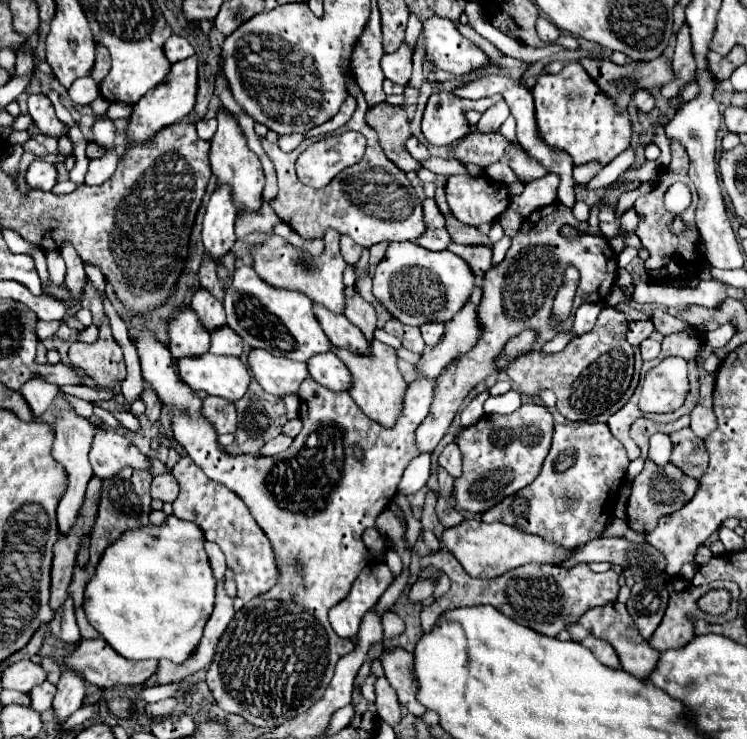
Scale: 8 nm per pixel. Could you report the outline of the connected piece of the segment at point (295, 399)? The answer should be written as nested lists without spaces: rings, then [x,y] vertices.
[[[298,394],[285,395],[285,405],[287,405],[287,421],[299,417],[299,396]]]

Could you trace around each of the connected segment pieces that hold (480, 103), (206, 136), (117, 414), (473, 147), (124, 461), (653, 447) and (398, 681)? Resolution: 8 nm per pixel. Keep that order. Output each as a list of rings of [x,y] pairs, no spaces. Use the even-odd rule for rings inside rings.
[[[493,95],[493,97],[487,97],[487,99],[477,99],[477,101],[469,101],[469,99],[467,99],[467,111],[473,109],[473,111],[483,113],[483,111],[487,111],[487,107],[495,105],[495,103],[501,101],[501,99],[503,99],[501,95]]]
[[[202,119],[196,123],[196,130],[199,137],[203,140],[210,141],[214,136],[217,129],[217,120]]]
[[[111,411],[111,415],[119,421],[121,427],[125,427],[125,429],[129,429],[129,431],[139,431],[139,421],[137,421],[135,415],[123,413],[123,411]]]
[[[469,133],[455,145],[455,155],[461,163],[477,163],[487,167],[497,163],[505,153],[507,141],[499,133]]]
[[[99,429],[95,435],[95,445],[91,447],[91,465],[93,473],[101,479],[111,479],[125,467],[141,471],[151,469],[149,457],[143,455],[127,437],[105,429]]]
[[[655,433],[651,435],[649,439],[649,453],[647,453],[647,459],[655,461],[655,465],[667,465],[669,461],[669,455],[671,455],[671,439],[669,435],[665,433]]]
[[[393,649],[385,651],[381,655],[381,663],[385,669],[385,677],[391,683],[391,687],[399,695],[399,703],[413,713],[415,717],[423,717],[427,711],[419,699],[417,699],[417,681],[415,681],[415,669],[413,669],[413,655],[403,651],[403,649]]]

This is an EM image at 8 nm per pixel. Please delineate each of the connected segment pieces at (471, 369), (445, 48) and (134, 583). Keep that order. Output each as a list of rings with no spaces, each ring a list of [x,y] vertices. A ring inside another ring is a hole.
[[[561,203],[549,205],[543,209],[543,227],[539,227],[533,219],[523,223],[523,229],[513,239],[513,245],[509,247],[503,263],[499,267],[493,267],[487,271],[487,277],[483,277],[483,299],[479,303],[479,321],[483,321],[483,337],[463,357],[463,361],[455,361],[447,373],[441,373],[437,377],[435,385],[435,397],[431,403],[431,411],[425,417],[425,421],[417,429],[417,445],[421,453],[433,451],[437,443],[447,433],[455,413],[459,411],[463,399],[471,393],[471,389],[483,381],[487,375],[495,373],[491,369],[491,361],[499,357],[499,349],[503,345],[521,333],[521,329],[535,329],[539,333],[539,341],[535,343],[535,351],[541,351],[543,343],[551,341],[557,333],[571,329],[573,319],[565,319],[561,325],[551,325],[551,313],[553,313],[553,299],[557,289],[563,281],[563,271],[567,263],[573,263],[581,271],[581,285],[577,289],[577,299],[573,301],[573,313],[579,309],[581,303],[603,303],[607,295],[611,293],[611,287],[615,285],[617,277],[617,263],[613,259],[613,251],[607,243],[607,239],[593,237],[587,231],[587,223],[579,223],[573,217],[573,211],[563,207]],[[561,227],[573,227],[579,237],[567,239],[561,235]]]
[[[437,15],[425,21],[425,45],[429,61],[437,69],[453,75],[465,75],[489,61],[489,57],[475,43],[463,37],[449,19]]]
[[[175,515],[167,517],[163,525],[155,527],[155,525],[147,525],[147,529],[129,529],[127,533],[123,533],[123,537],[119,537],[119,541],[115,541],[115,545],[109,545],[105,555],[101,557],[99,565],[97,565],[97,571],[95,575],[91,577],[91,581],[87,583],[85,587],[85,613],[87,613],[87,619],[89,623],[99,631],[99,635],[123,657],[127,659],[135,659],[135,661],[141,661],[141,659],[167,659],[167,661],[173,661],[173,663],[185,663],[197,649],[199,645],[199,639],[203,637],[203,627],[207,623],[207,619],[211,617],[211,611],[215,607],[215,577],[213,577],[213,571],[209,567],[209,559],[207,559],[207,553],[203,549],[203,543],[205,543],[205,537],[203,537],[203,531],[199,531],[197,525],[191,525],[189,521],[179,521]]]

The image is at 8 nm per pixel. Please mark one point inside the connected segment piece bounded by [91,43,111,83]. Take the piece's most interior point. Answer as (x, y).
(103, 64)

